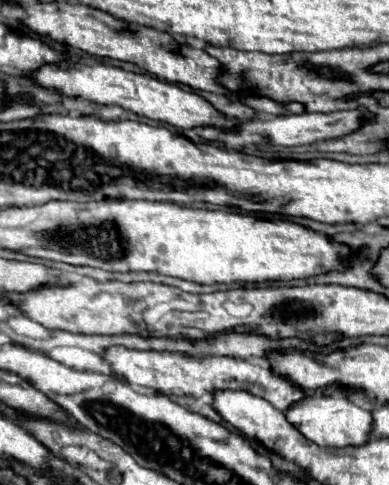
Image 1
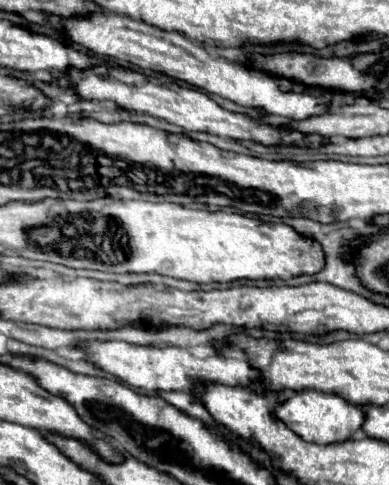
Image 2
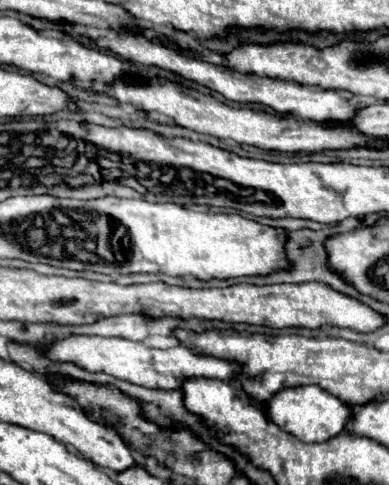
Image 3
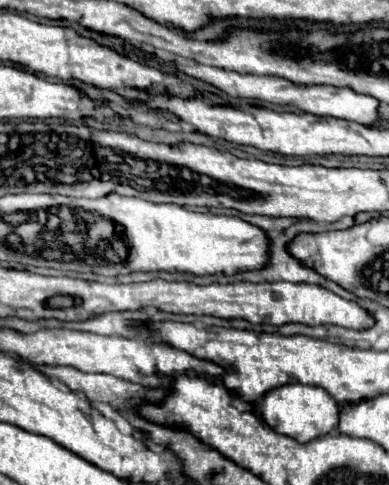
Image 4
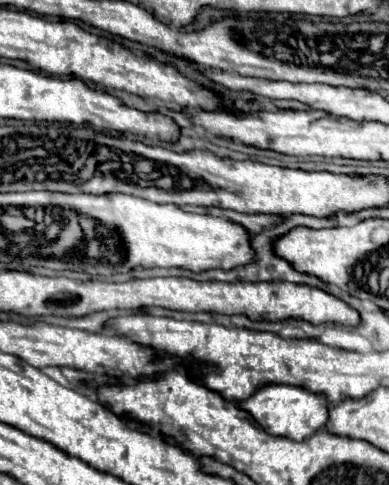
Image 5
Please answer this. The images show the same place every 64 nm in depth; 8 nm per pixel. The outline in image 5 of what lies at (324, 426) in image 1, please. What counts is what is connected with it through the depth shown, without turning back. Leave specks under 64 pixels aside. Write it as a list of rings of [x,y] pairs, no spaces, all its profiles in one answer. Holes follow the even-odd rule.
[[[286,384],[260,386],[248,400],[240,402],[240,408],[244,408],[268,434],[284,436],[290,440],[304,440],[312,436],[328,420],[328,402],[324,396]]]

